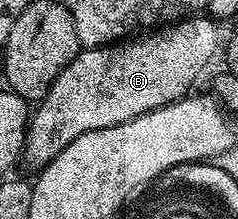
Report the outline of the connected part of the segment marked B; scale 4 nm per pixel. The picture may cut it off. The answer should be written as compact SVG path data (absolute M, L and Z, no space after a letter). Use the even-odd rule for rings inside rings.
M192 16L189 19L180 20L178 23L168 24L161 27L159 33L149 33L141 38L137 37L121 41L107 47L94 47L80 50L74 61L70 62L69 65L61 71L61 73L54 79L54 83L50 89L47 90L46 94L43 95L43 98L41 98L36 104L37 109L35 111L34 108L24 132L23 150L21 152L24 161L26 159L27 162L34 163L36 166L35 168L41 169L45 167L46 163L55 157L57 153L61 153L62 149L65 149L65 145L69 145L73 140L76 140L81 133L92 132L93 129L116 127L119 124L123 124L125 121L136 119L137 116L141 116L147 111L152 111L155 108L163 107L165 104L173 103L179 98L183 98L184 95L188 94L192 90L191 85L198 79L205 67L212 61L218 45L220 48L221 39L219 43L219 33L216 26L218 26L218 24L208 16Z

